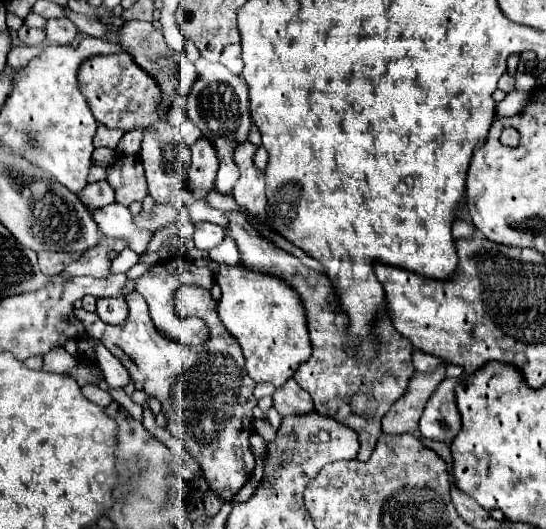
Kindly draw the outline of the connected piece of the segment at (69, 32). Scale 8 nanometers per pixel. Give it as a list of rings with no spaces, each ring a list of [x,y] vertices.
[[[50,19],[46,23],[46,39],[48,43],[70,45],[78,35],[78,27],[70,19]]]

